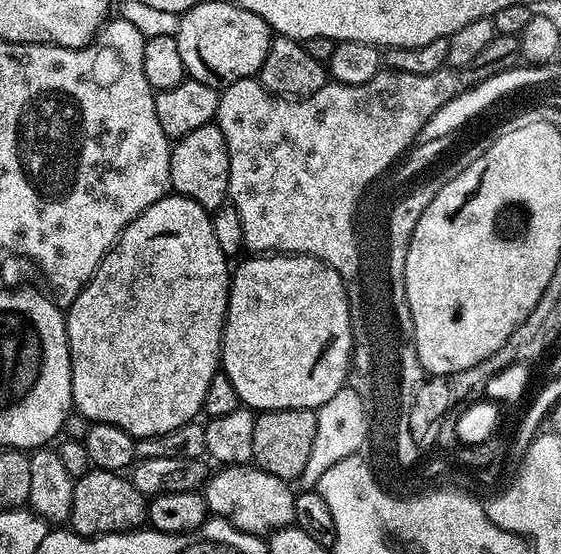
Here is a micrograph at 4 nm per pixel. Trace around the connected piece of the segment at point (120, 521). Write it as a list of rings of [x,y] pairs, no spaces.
[[[93,469],[89,474],[80,476],[76,480],[73,488],[73,514],[71,516],[71,527],[76,534],[86,537],[120,535],[123,531],[144,528],[148,517],[147,496],[139,489],[135,489],[133,482],[124,474]]]

